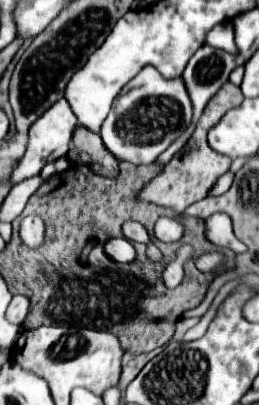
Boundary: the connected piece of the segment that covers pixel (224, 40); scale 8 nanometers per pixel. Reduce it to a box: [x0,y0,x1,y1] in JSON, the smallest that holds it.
[205,24,237,54]

